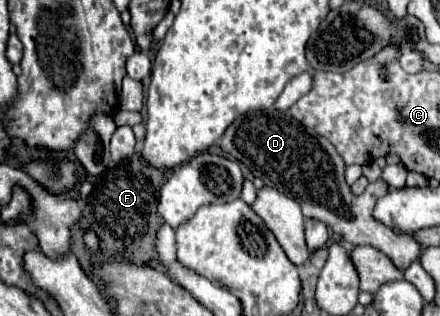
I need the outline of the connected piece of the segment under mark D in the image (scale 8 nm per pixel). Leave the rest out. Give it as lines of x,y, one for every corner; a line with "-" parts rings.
271,108
239,116
225,130
219,146
229,158
245,164
265,186
273,186
293,198
301,206
305,218
325,222
343,242
353,246
373,246
389,256
399,270
405,270
415,258
419,258
421,246
411,236
399,236
373,218
377,198
383,198
391,186
385,180
375,180
363,194
355,196
345,182
345,166
333,144
313,128
305,128
289,112

